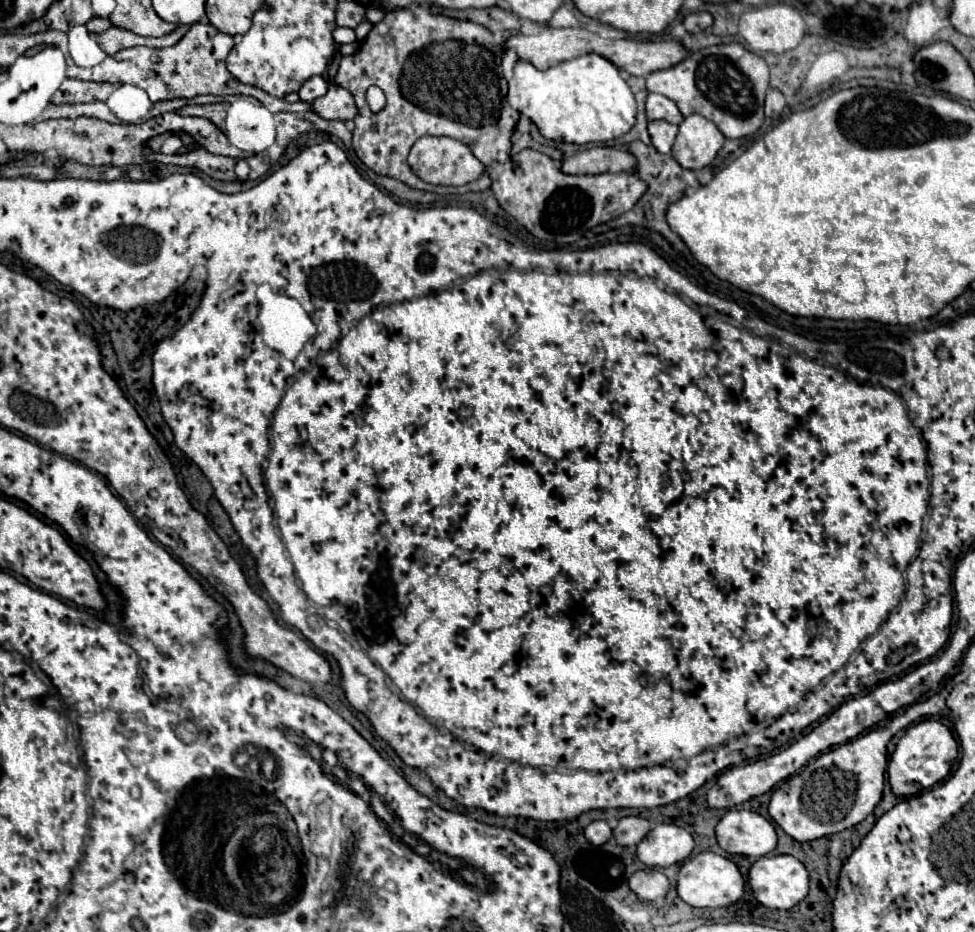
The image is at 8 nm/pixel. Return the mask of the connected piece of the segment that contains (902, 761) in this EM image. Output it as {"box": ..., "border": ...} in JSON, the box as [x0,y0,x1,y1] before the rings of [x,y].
{"box":[888,719,958,797],"border":[[[924,719],[910,725],[906,733],[898,739],[896,749],[888,763],[888,783],[892,787],[892,793],[898,797],[910,797],[924,789],[930,789],[950,773],[956,757],[958,745],[946,725],[934,719]]]}

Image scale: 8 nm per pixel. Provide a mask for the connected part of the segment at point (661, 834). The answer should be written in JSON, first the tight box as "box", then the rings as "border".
{"box":[636,825,694,867],"border":[[[656,825],[636,845],[638,859],[648,867],[670,867],[684,861],[694,849],[692,835],[676,825]]]}

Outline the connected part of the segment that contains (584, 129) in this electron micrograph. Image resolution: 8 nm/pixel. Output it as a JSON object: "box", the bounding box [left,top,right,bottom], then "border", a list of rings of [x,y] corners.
{"box":[508,53,636,145],"border":[[[596,53],[570,59],[570,61],[562,61],[546,71],[536,69],[528,61],[518,61],[514,65],[514,75],[508,81],[508,103],[512,109],[526,115],[546,139],[578,143],[578,145],[622,137],[636,123],[636,99],[634,99],[630,85],[622,79],[614,63],[610,63],[608,59]]]}

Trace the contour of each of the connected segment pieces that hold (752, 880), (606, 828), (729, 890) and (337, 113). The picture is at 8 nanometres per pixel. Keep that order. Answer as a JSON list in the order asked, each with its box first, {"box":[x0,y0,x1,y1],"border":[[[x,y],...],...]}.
[{"box":[748,855,808,909],"border":[[[764,855],[748,871],[748,885],[758,903],[770,909],[792,909],[808,895],[808,871],[792,855]]]},{"box":[584,821,612,845],"border":[[[592,821],[586,829],[584,829],[584,837],[588,843],[592,845],[602,845],[612,837],[612,829],[606,821]]]},{"box":[676,853,744,907],"border":[[[698,853],[692,859],[686,859],[678,871],[678,881],[676,881],[676,893],[678,897],[692,905],[692,907],[726,907],[736,903],[742,893],[744,893],[744,879],[738,871],[738,867],[716,853]]]},{"box":[312,83,358,121],"border":[[[336,83],[330,85],[328,93],[320,99],[316,99],[312,103],[314,111],[322,117],[322,119],[338,119],[338,121],[350,121],[358,115],[354,97],[350,95],[350,91],[346,91],[344,87],[338,87]]]}]

